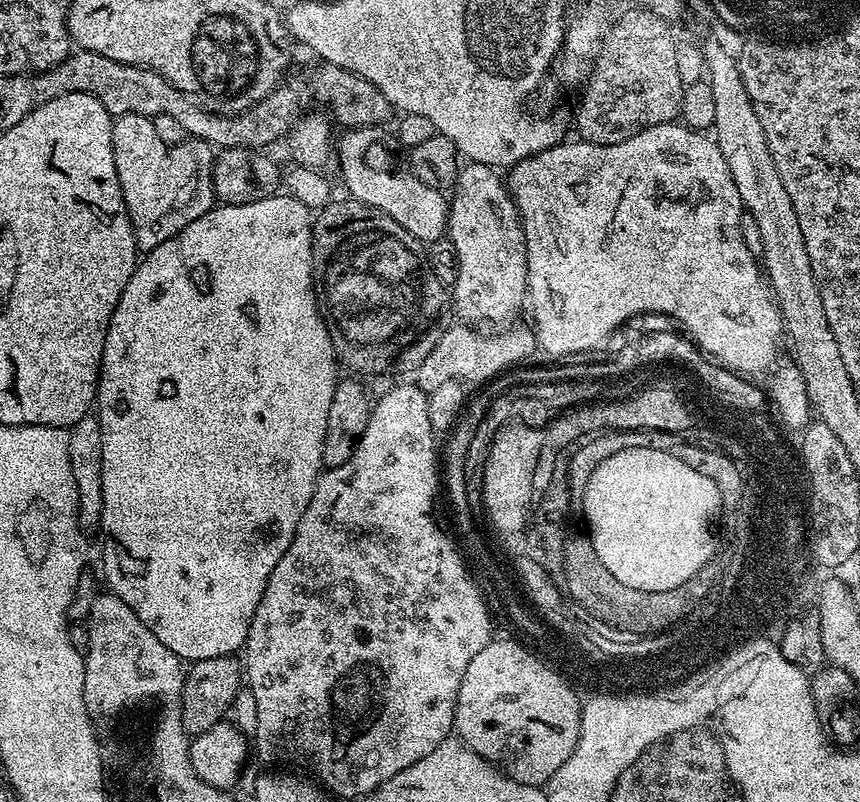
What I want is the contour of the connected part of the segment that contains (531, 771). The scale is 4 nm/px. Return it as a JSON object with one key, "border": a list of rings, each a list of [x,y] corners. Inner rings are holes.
{"border":[[[493,645],[492,648],[482,649],[480,656],[470,658],[470,666],[466,666],[466,674],[462,674],[462,686],[458,690],[458,698],[456,699],[454,732],[466,747],[497,765],[500,771],[505,772],[510,778],[523,784],[544,786],[554,774],[554,770],[558,770],[558,766],[562,766],[562,762],[566,762],[568,752],[572,752],[572,743],[578,742],[576,736],[576,700],[572,700],[572,692],[568,692],[568,688],[564,688],[564,684],[560,684],[560,680],[556,680],[556,676],[552,676],[552,672],[548,672],[548,668],[536,664],[536,660],[532,660],[532,656],[528,656],[528,652],[520,652],[520,648],[516,648],[515,645]]]}

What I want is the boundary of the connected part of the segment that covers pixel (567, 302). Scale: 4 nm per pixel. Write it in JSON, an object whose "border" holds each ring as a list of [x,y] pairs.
{"border":[[[673,122],[650,126],[626,138],[626,142],[592,144],[588,140],[579,138],[570,140],[542,150],[518,162],[506,172],[508,192],[512,195],[520,215],[520,225],[526,242],[526,266],[528,267],[526,300],[530,308],[532,304],[533,325],[531,324],[531,327],[536,334],[537,349],[541,353],[544,351],[546,355],[552,356],[548,358],[576,358],[579,357],[576,356],[579,352],[588,352],[591,348],[598,347],[619,324],[626,323],[631,316],[640,316],[643,312],[661,312],[664,316],[673,316],[681,324],[679,327],[685,333],[692,332],[688,333],[692,343],[720,367],[729,368],[731,372],[737,374],[764,371],[767,373],[777,363],[780,336],[782,340],[785,335],[784,320],[780,317],[780,307],[776,304],[776,298],[772,294],[767,279],[762,275],[757,257],[754,252],[752,257],[752,252],[744,241],[746,209],[740,200],[738,186],[734,186],[734,178],[730,178],[730,166],[726,166],[726,158],[722,150],[718,150],[715,139],[711,135],[687,128],[683,122]]]}

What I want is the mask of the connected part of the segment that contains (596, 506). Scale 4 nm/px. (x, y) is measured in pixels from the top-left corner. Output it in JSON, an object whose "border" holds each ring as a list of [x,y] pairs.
{"border":[[[634,450],[625,456],[612,456],[609,458],[608,464],[602,461],[594,473],[596,473],[596,479],[594,484],[590,486],[591,500],[588,506],[592,519],[592,531],[599,538],[599,550],[602,553],[600,560],[604,560],[604,564],[608,564],[608,568],[613,568],[616,576],[636,584],[639,588],[672,588],[672,584],[682,586],[687,577],[694,576],[700,571],[705,559],[710,555],[710,528],[718,520],[717,512],[711,508],[714,502],[714,490],[710,477],[700,475],[700,471],[696,468],[694,470],[681,468],[679,463],[673,462],[669,456],[661,456],[646,450]]]}

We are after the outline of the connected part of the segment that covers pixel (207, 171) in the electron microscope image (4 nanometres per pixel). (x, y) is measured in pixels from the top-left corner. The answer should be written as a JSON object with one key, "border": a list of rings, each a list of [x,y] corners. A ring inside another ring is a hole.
{"border":[[[126,114],[115,117],[112,121],[112,149],[114,150],[114,170],[118,170],[118,182],[122,186],[122,198],[126,202],[126,210],[130,214],[130,222],[134,230],[137,249],[141,253],[148,253],[162,242],[174,238],[190,222],[202,218],[216,200],[216,191],[212,185],[212,165],[214,163],[214,149],[204,140],[189,138],[181,144],[167,144],[158,138],[154,130],[154,122],[150,116]]]}

